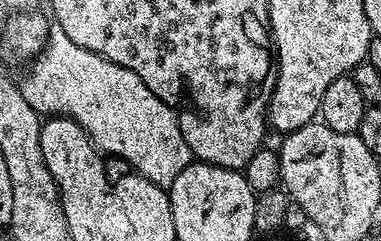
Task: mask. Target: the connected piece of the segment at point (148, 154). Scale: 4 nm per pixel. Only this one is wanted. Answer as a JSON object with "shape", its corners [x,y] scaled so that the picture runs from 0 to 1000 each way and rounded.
{"shape":[[[144,108],[129,112],[126,170],[76,266],[84,270],[76,274],[63,332],[50,336],[52,386],[108,485],[173,481],[205,506],[205,523],[226,539],[226,556],[265,635],[328,664],[344,710],[433,788],[451,776],[457,739],[467,739],[467,722],[478,722],[493,680],[507,676],[499,606],[488,606],[488,573],[478,573],[465,452],[425,423],[425,407],[415,407],[404,373],[394,373],[394,357],[383,357],[383,340],[373,340],[373,324],[352,307],[352,290],[331,290],[331,274],[310,274],[236,207],[215,207],[215,191],[202,191],[197,174],[184,174],[184,158],[173,158],[173,124]]]}

